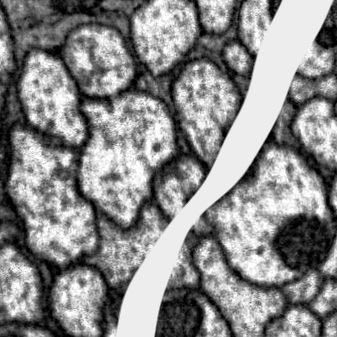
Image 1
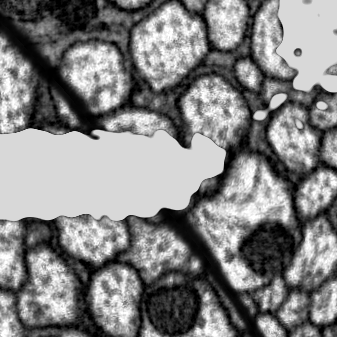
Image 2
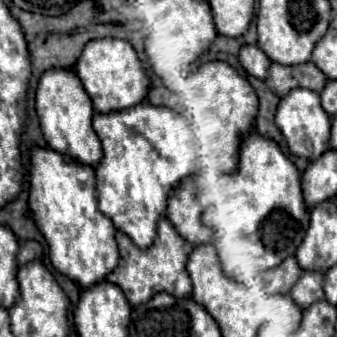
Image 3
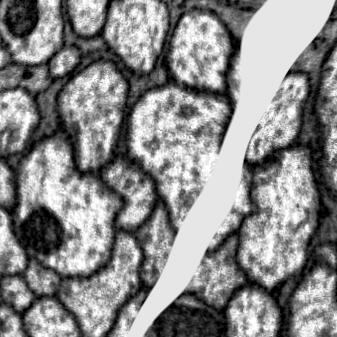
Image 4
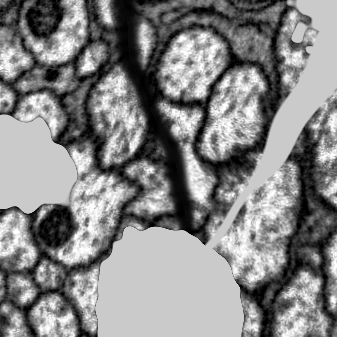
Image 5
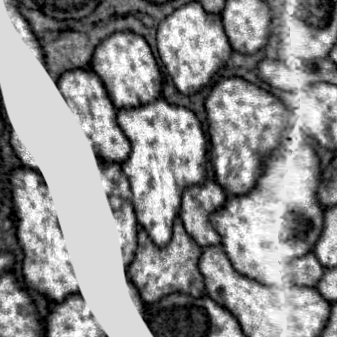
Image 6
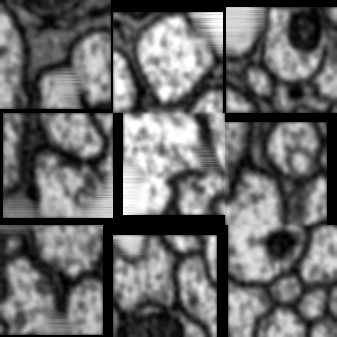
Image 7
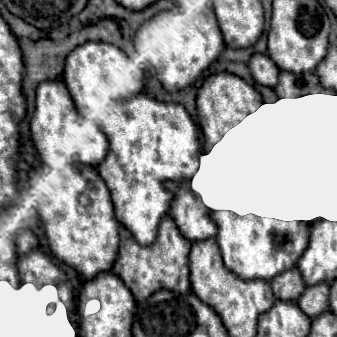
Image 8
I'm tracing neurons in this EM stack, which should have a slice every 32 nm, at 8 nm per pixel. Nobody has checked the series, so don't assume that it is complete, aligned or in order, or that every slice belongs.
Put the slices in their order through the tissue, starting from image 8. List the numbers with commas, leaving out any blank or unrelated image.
8, 7, 6, 5, 4, 3, 2, 1

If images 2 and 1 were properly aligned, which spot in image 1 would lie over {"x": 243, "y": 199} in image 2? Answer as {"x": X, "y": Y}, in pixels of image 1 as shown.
{"x": 281, "y": 191}

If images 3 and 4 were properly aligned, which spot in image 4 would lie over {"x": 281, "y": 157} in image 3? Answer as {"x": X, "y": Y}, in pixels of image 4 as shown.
{"x": 32, "y": 153}

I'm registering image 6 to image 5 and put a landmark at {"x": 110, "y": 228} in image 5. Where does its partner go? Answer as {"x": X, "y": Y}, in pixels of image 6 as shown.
{"x": 233, "y": 254}

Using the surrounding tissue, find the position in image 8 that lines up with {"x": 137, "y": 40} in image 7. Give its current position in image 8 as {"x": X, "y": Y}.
{"x": 135, "y": 36}

